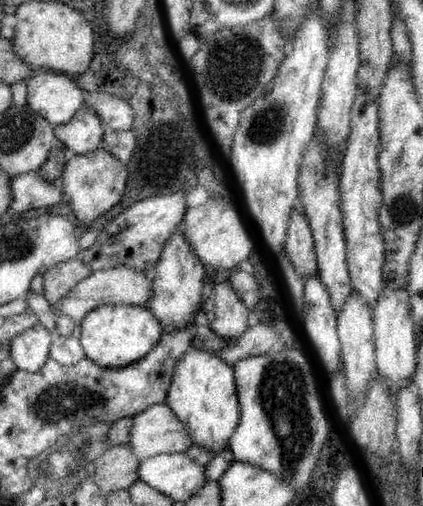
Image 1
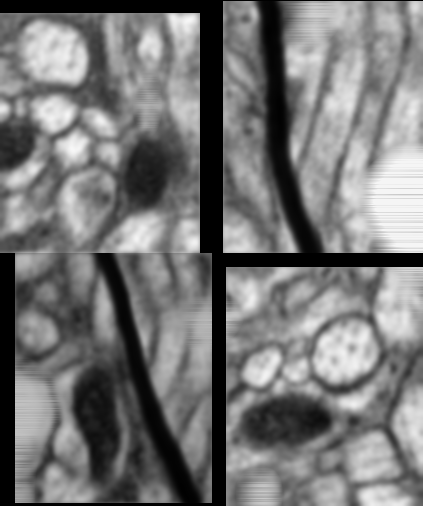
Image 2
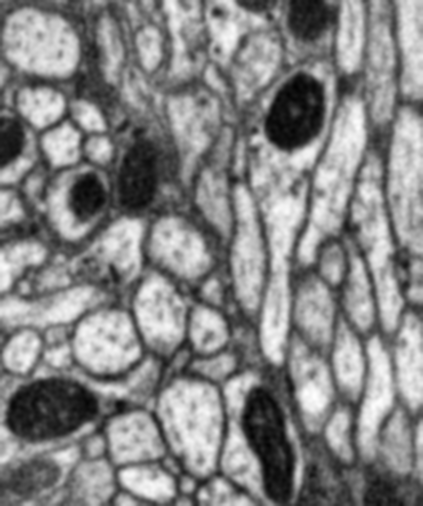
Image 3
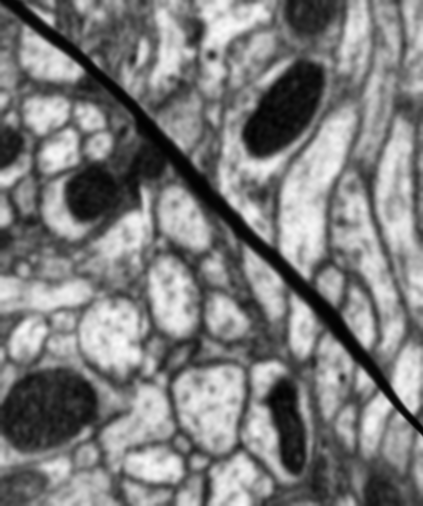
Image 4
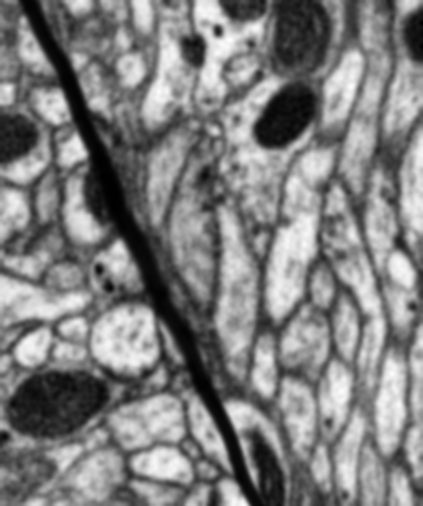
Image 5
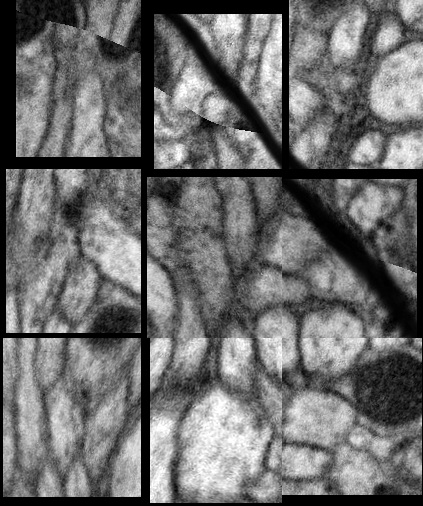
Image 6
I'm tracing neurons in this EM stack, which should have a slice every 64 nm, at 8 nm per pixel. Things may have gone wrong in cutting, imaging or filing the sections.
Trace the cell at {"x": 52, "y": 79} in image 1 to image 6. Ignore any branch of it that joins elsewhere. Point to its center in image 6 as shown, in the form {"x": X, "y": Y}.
{"x": 404, "y": 154}

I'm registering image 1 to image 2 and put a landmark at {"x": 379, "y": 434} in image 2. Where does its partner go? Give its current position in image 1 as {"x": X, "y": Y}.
{"x": 158, "y": 410}

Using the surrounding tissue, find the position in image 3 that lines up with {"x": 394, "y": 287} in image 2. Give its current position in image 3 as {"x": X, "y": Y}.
{"x": 156, "y": 285}

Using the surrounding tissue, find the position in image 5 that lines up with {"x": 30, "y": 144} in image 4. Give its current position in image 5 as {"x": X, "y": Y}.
{"x": 51, "y": 131}

